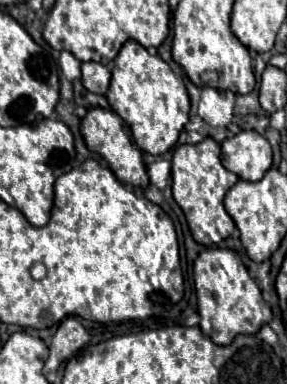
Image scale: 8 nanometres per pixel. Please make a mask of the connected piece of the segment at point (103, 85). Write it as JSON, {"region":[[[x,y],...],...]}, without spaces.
{"region":[[[83,62],[81,64],[81,80],[83,86],[93,92],[93,94],[107,94],[109,88],[109,80],[111,80],[111,72],[107,66],[97,64],[97,62]]]}

